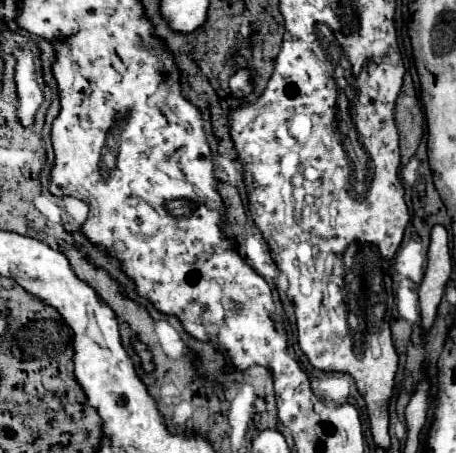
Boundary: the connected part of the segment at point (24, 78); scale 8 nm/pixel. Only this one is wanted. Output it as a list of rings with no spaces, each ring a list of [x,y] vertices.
[[[17,51],[17,97],[19,97],[19,121],[21,125],[31,125],[37,107],[43,101],[39,83],[35,81],[33,59],[27,51]]]

